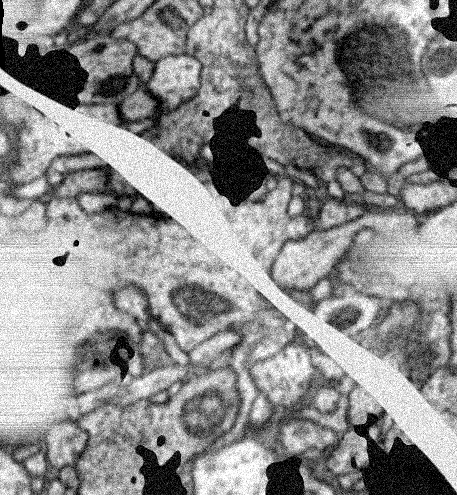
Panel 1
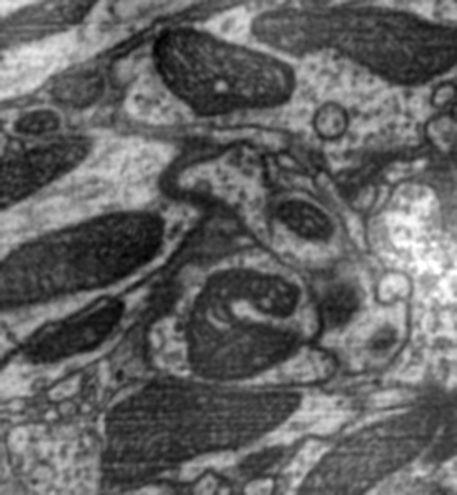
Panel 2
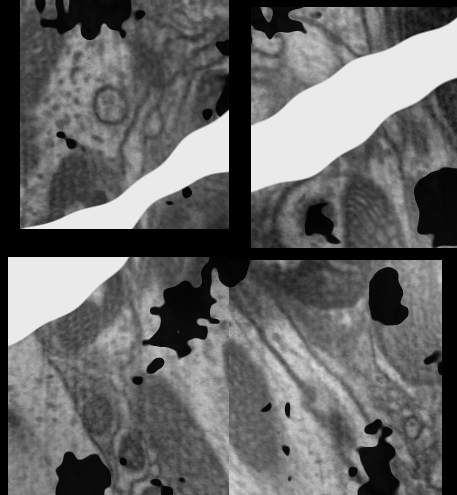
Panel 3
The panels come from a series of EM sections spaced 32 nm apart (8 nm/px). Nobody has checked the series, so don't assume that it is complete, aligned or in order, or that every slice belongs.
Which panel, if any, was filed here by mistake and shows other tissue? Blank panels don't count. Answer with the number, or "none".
1

